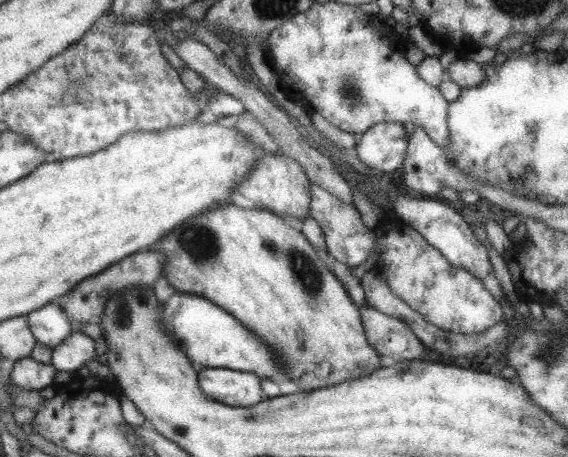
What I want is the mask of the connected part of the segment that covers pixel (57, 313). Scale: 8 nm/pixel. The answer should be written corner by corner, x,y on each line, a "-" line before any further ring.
45,304
25,317
36,343
47,347
59,345
72,332
65,312
57,304

